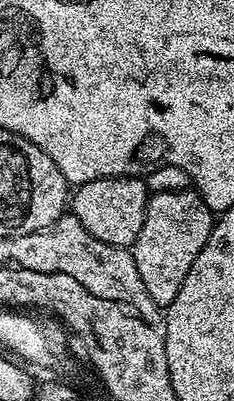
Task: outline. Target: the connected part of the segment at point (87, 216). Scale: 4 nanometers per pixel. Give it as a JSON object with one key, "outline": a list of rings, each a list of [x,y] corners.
{"outline":[[[98,176],[86,184],[76,185],[71,196],[71,214],[87,230],[87,234],[95,234],[99,242],[107,242],[111,246],[129,248],[139,238],[139,230],[143,230],[145,207],[151,195],[150,189],[145,189],[146,181],[136,176]]]}

